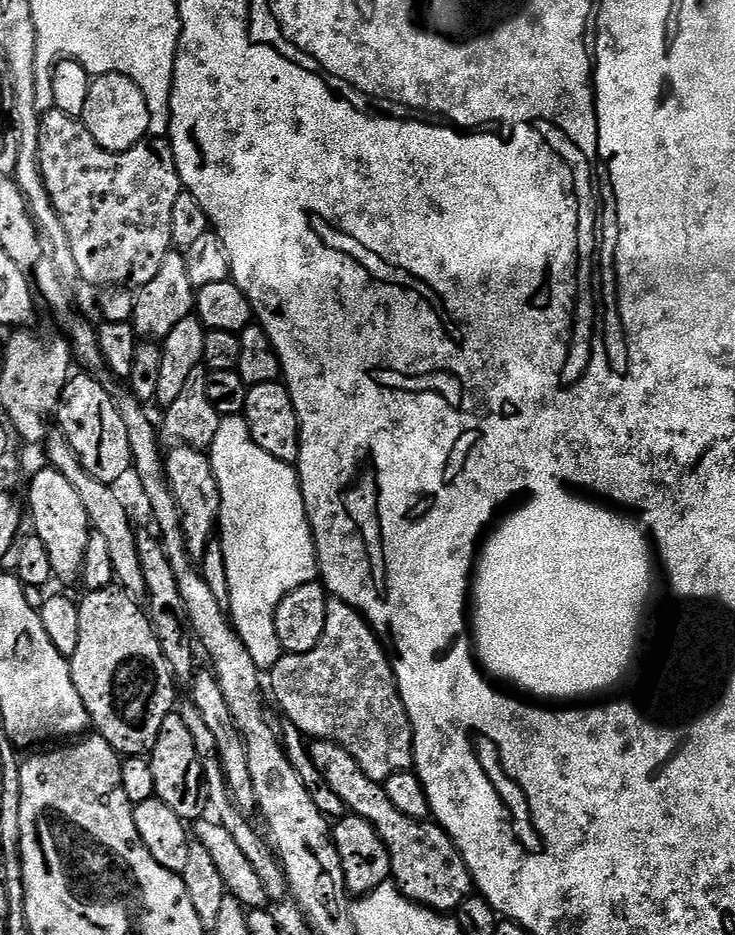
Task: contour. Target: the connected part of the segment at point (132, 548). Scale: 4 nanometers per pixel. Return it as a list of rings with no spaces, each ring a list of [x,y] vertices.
[[[59,428],[47,431],[42,448],[46,450],[49,467],[58,470],[66,478],[66,482],[69,482],[70,486],[77,491],[82,506],[86,509],[91,529],[105,536],[105,541],[109,545],[110,558],[113,559],[115,581],[133,599],[143,599],[146,594],[145,576],[142,574],[141,560],[138,558],[137,533],[132,530],[134,524],[121,507],[121,503],[117,501],[111,485],[99,483],[92,475],[86,474],[85,468],[74,454],[69,440],[65,438],[64,432]]]

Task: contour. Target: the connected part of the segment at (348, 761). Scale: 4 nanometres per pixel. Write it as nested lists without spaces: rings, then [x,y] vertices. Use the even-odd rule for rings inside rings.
[[[312,740],[310,755],[318,774],[342,798],[342,802],[354,816],[361,816],[378,830],[386,850],[390,854],[391,879],[401,894],[423,908],[430,908],[441,914],[455,913],[462,902],[473,895],[472,875],[443,828],[435,822],[424,823],[412,820],[402,810],[394,810],[394,802],[386,794],[383,783],[371,778],[354,762],[352,755],[333,740]]]

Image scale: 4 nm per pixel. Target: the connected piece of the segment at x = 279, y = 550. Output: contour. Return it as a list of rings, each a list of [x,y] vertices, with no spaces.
[[[240,414],[221,419],[218,434],[210,447],[210,459],[212,472],[220,487],[218,539],[224,547],[226,558],[226,578],[230,586],[226,604],[230,609],[232,626],[242,638],[246,650],[250,650],[254,666],[271,670],[282,655],[278,634],[275,633],[276,607],[294,589],[313,583],[320,571],[320,564],[316,561],[316,543],[300,489],[300,478],[293,465],[274,458],[274,454],[266,454],[266,450],[254,442],[247,422]]]

